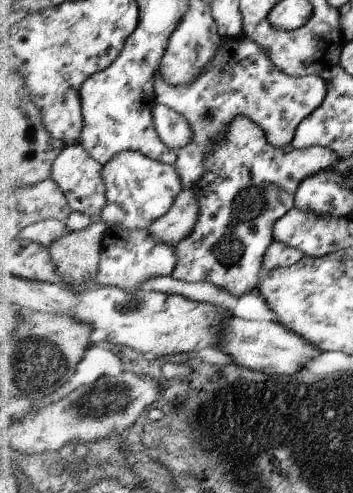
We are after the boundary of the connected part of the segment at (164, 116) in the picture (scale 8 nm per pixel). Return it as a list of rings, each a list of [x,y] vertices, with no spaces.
[[[160,104],[154,108],[155,120],[163,140],[176,151],[187,148],[195,138],[191,121],[172,106]]]

